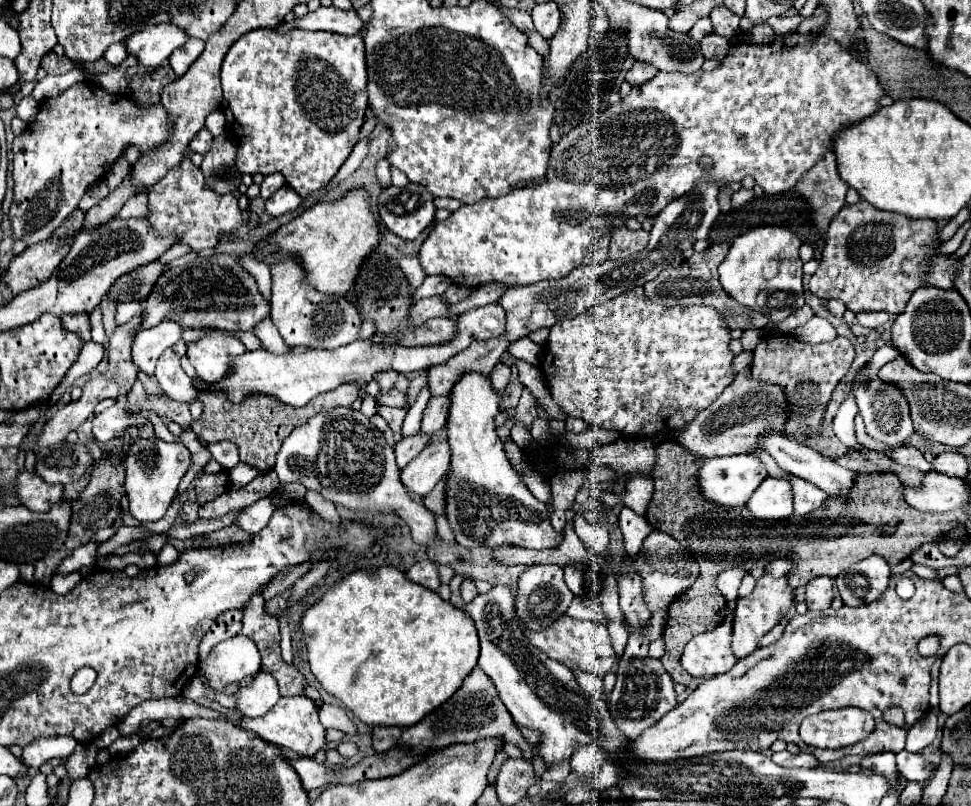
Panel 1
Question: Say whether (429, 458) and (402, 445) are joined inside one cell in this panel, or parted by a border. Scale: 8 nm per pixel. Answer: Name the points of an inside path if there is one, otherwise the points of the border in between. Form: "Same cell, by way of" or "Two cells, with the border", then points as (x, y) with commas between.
Two cells, with the border (401, 468), (406, 467), (412, 459), (415, 459), (420, 454), (420, 451), (423, 451), (424, 447), (431, 443), (431, 440)

